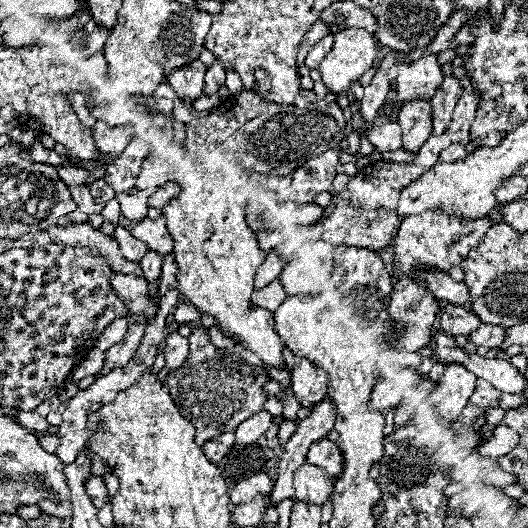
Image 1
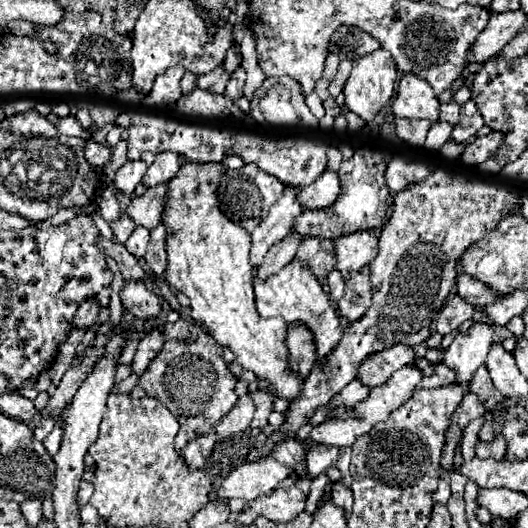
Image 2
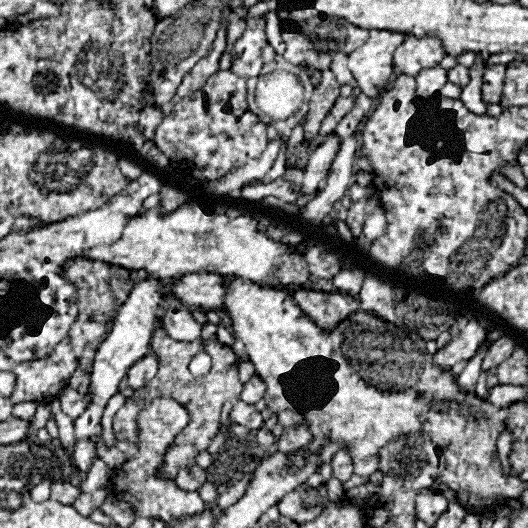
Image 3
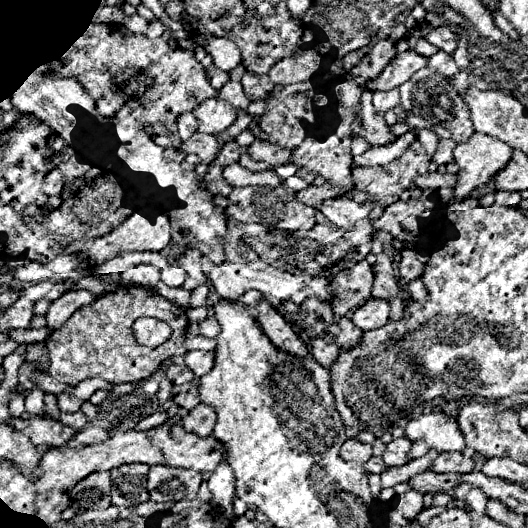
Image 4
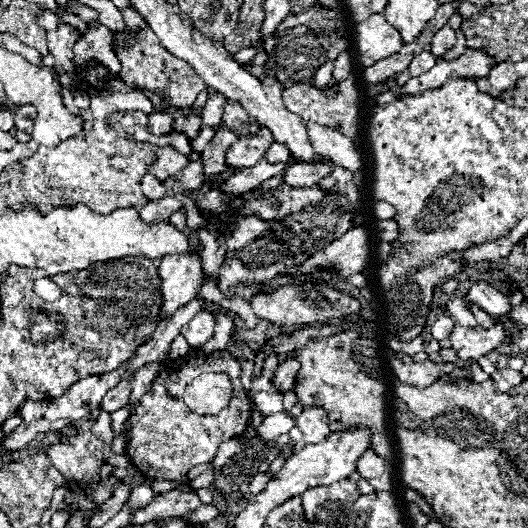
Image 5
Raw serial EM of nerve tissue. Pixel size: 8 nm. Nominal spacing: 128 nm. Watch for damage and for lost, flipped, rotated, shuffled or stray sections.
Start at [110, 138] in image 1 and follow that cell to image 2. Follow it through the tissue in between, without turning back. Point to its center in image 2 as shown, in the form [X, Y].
[166, 90]

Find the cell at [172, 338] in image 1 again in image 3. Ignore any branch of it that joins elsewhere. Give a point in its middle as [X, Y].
[143, 372]

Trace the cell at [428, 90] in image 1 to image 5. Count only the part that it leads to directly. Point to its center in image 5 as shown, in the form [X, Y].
[413, 7]

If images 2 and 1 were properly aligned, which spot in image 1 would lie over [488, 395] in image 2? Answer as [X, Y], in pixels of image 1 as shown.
[495, 401]

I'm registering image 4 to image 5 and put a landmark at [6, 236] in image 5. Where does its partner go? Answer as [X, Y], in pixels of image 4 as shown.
[52, 91]

